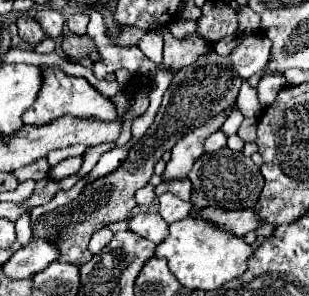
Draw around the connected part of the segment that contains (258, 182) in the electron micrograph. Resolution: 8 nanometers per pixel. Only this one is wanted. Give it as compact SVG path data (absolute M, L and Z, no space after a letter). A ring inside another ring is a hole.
M227 146L215 152L201 154L189 172L189 180L193 184L191 204L197 210L207 206L215 206L221 210L253 210L263 190L263 176L259 166L255 166L253 160L243 152L233 152Z

